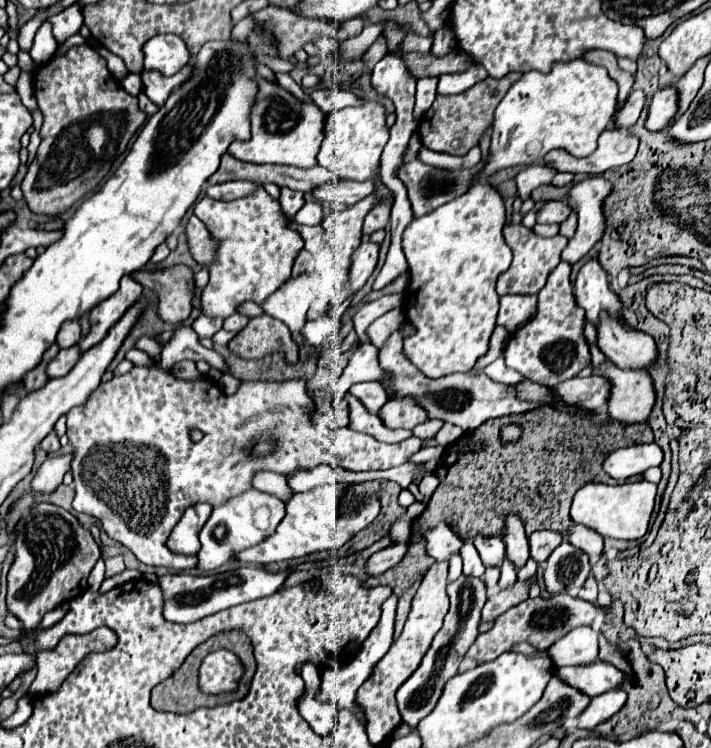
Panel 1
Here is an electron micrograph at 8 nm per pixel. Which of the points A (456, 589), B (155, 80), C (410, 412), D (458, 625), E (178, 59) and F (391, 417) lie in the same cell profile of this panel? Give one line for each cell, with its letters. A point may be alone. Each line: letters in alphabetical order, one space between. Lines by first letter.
A D
B
C F
E

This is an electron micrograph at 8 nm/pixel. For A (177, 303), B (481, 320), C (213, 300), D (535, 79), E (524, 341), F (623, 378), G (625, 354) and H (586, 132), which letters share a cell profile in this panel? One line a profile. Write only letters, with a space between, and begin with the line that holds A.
A
B
C
D H
E
F
G

